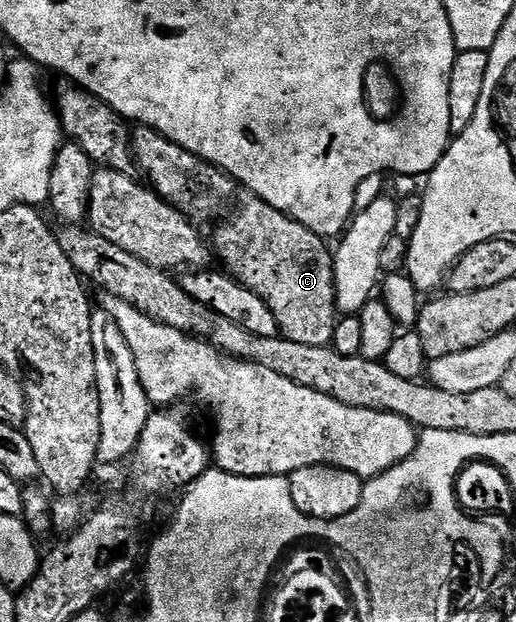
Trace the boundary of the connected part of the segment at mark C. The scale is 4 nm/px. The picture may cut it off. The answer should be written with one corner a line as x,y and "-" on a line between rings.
135,125
132,130
132,149
137,169
143,170
150,179
149,185
169,206
176,207
199,234
208,236
213,253
223,262
225,273
244,288
250,289
266,302
275,316
281,337
296,344
330,346
334,329
338,327
340,311
334,287
334,256
327,239
312,232
304,224
292,220
284,212
272,208
256,192
241,186
231,174
225,174
219,166
205,162
200,156
180,148
160,132
147,126

